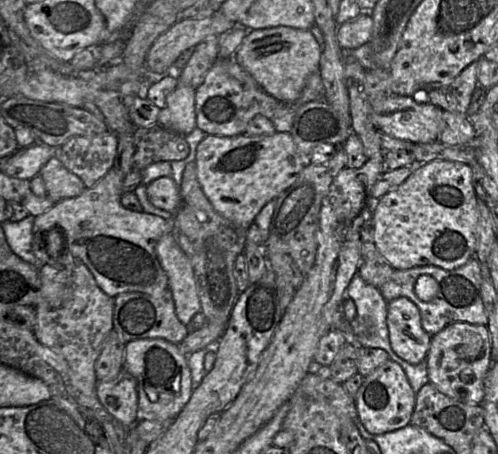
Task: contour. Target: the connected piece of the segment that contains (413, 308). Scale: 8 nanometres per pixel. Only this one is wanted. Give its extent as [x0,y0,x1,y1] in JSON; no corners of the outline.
[387,298,431,364]

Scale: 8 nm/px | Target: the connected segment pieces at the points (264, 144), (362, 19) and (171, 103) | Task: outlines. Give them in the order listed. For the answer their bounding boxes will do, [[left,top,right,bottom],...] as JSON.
[[196,132,305,230],[336,11,373,52],[157,83,196,135]]

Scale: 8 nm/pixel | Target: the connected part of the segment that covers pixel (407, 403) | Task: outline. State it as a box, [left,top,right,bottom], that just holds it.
[354,359,416,435]

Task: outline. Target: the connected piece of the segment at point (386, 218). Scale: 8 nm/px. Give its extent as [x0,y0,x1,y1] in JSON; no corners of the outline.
[373,161,479,270]

